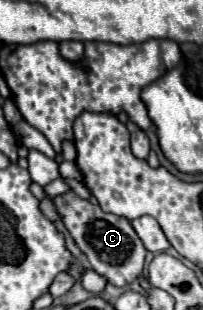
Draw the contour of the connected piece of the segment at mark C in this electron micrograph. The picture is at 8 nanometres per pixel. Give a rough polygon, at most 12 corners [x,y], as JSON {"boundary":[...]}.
{"boundary":[[72,190],[56,206],[76,246],[110,284],[142,274],[128,218]]}

